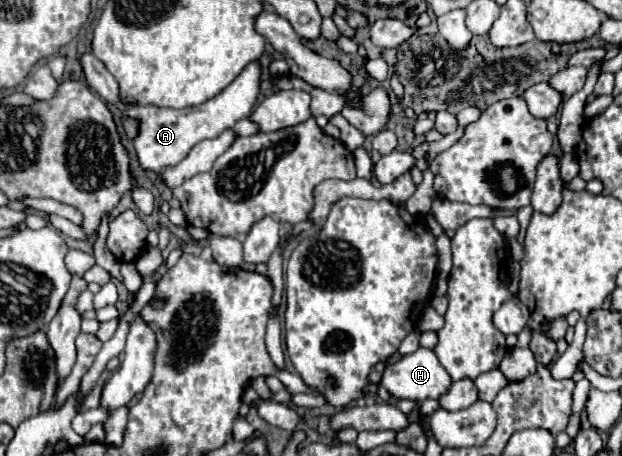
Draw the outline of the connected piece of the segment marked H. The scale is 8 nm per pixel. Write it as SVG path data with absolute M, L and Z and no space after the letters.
M418 348L412 354L402 356L394 364L386 366L380 386L386 388L394 398L418 400L440 398L452 384L448 372L438 362L434 350Z

